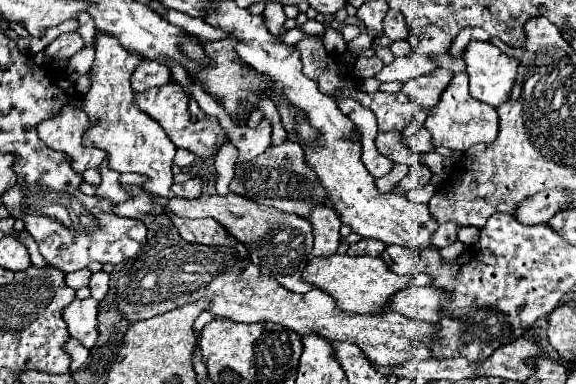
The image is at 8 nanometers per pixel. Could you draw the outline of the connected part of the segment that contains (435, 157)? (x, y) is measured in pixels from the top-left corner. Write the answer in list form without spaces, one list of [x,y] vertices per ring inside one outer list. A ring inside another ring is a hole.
[[[429,152],[423,154],[422,156],[424,156],[424,162],[426,162],[426,165],[429,167],[432,173],[434,174],[441,173],[441,171],[438,170],[443,170],[443,165],[442,165],[444,161],[443,156],[435,152]]]

